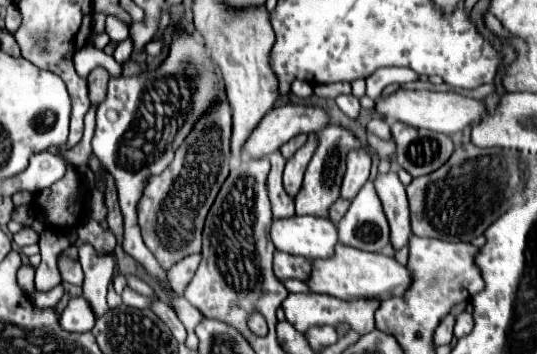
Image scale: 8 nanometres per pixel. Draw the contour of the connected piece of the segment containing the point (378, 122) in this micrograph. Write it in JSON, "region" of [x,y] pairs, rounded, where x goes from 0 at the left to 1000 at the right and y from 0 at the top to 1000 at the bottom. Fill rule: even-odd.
{"region":[[[691,336],[691,342],[683,347],[683,370],[695,376],[695,381],[702,381],[702,387],[713,393],[713,398],[724,398],[724,393],[728,393],[724,347],[713,342],[713,336]]]}

